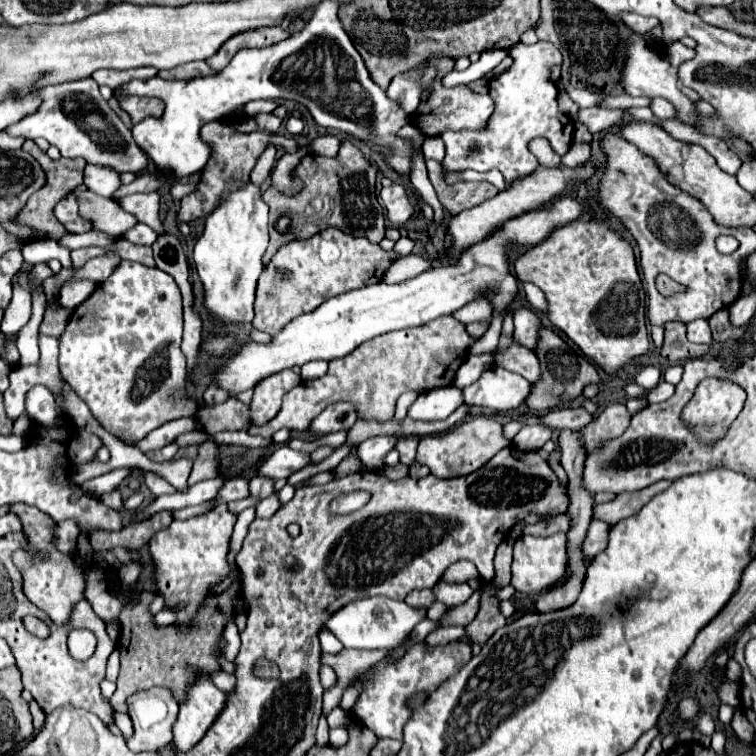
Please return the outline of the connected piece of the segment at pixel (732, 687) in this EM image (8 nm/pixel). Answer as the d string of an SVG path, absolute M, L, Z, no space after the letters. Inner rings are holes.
M723 681L717 687L717 697L721 699L721 703L727 703L731 707L739 707L741 699L739 699L739 681Z

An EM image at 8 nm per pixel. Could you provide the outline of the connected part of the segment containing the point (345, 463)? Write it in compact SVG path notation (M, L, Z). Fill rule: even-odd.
M355 445L351 449L351 453L335 469L331 469L331 473L335 475L335 479L341 479L341 477L345 477L349 473L357 473L359 469L361 469L361 461L357 459L357 445Z

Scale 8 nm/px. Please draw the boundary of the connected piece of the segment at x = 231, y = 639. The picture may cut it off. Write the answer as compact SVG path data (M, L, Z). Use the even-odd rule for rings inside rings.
M229 621L229 623L225 625L223 635L227 637L227 643L229 643L229 647L231 647L231 649L227 649L227 659L231 661L231 659L233 659L233 655L237 653L237 635L239 635L235 621Z

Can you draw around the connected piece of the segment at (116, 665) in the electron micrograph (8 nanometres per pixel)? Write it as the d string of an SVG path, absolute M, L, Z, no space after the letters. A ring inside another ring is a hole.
M115 649L109 656L109 663L107 663L107 679L109 681L115 681L117 679L117 673L120 671L120 651Z

